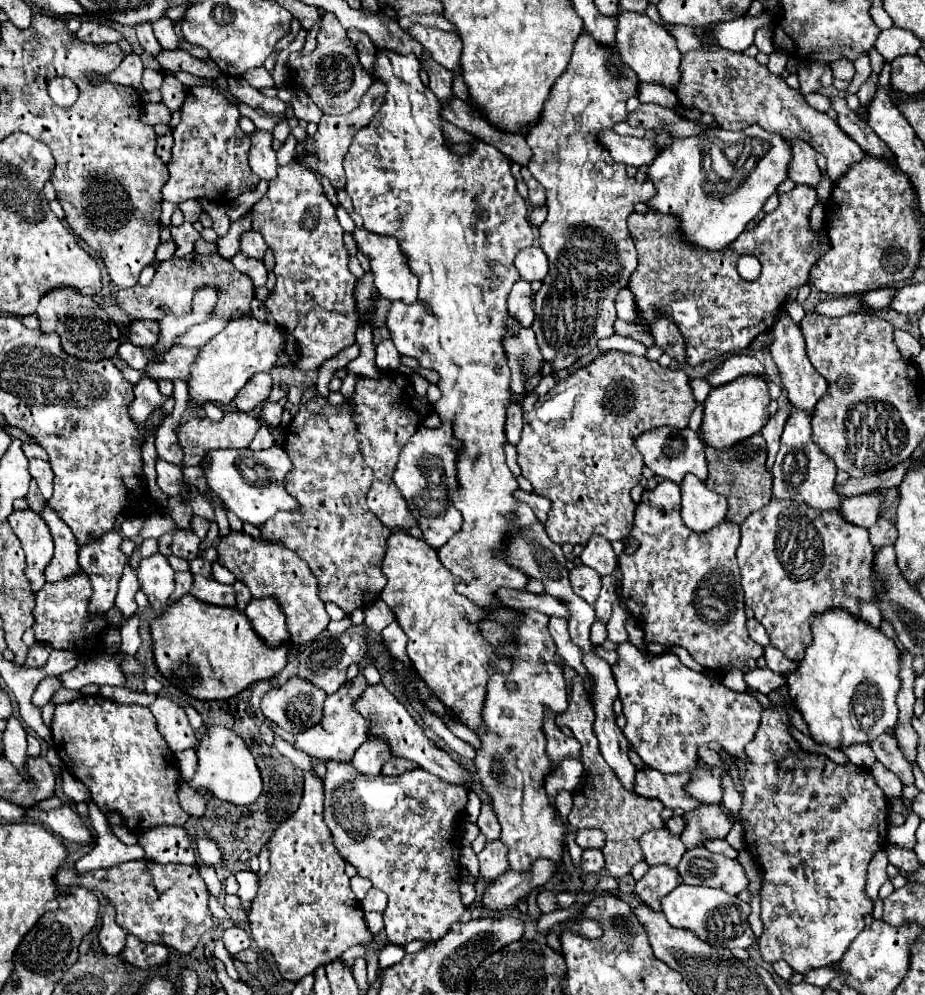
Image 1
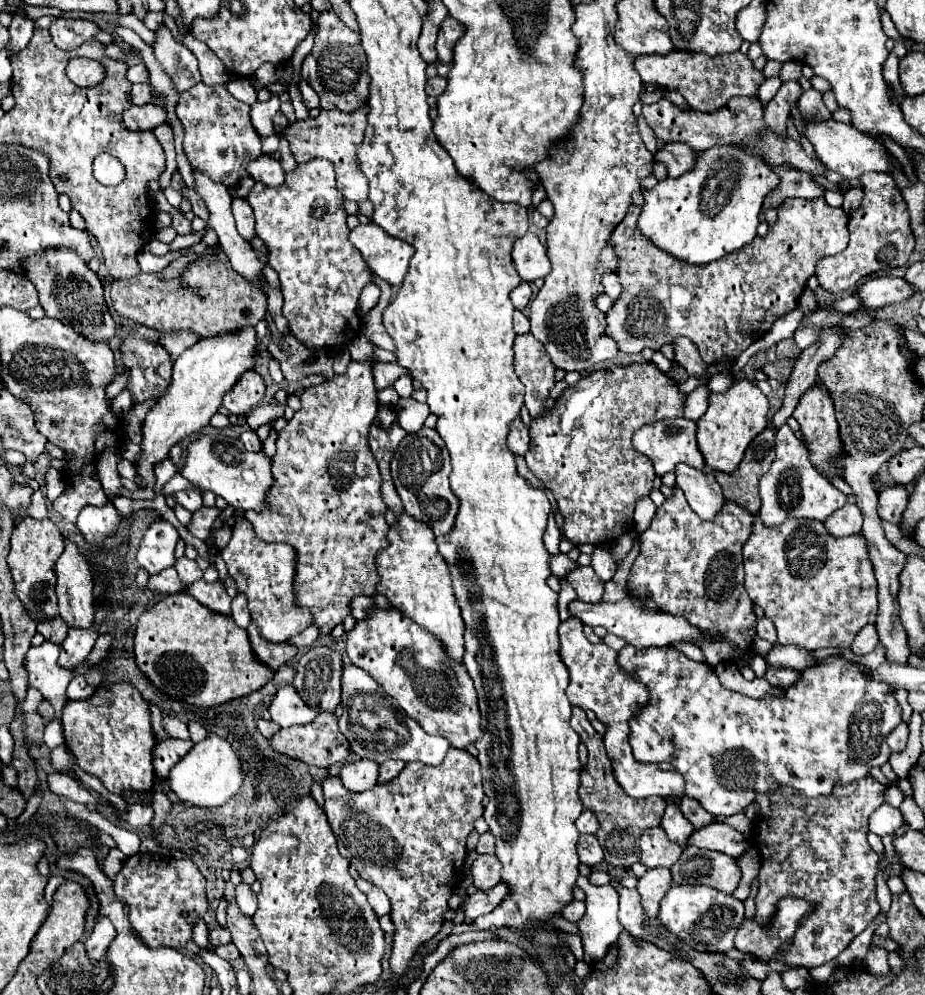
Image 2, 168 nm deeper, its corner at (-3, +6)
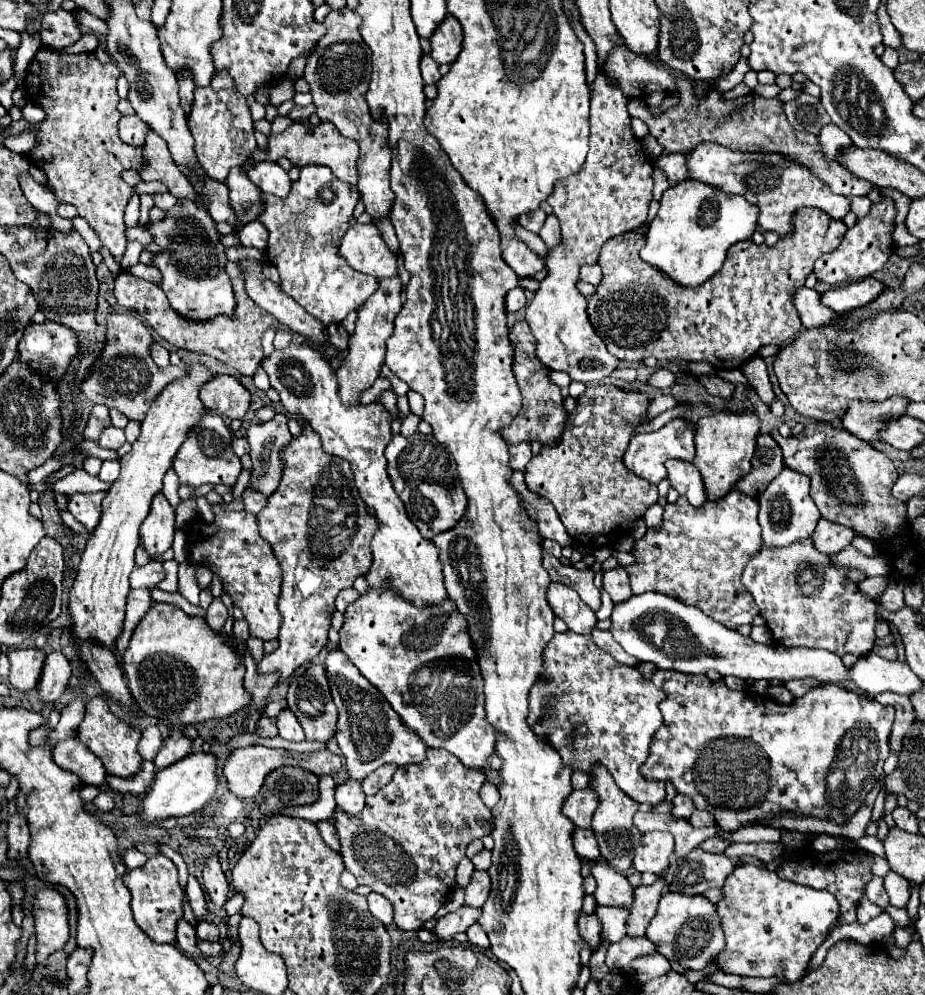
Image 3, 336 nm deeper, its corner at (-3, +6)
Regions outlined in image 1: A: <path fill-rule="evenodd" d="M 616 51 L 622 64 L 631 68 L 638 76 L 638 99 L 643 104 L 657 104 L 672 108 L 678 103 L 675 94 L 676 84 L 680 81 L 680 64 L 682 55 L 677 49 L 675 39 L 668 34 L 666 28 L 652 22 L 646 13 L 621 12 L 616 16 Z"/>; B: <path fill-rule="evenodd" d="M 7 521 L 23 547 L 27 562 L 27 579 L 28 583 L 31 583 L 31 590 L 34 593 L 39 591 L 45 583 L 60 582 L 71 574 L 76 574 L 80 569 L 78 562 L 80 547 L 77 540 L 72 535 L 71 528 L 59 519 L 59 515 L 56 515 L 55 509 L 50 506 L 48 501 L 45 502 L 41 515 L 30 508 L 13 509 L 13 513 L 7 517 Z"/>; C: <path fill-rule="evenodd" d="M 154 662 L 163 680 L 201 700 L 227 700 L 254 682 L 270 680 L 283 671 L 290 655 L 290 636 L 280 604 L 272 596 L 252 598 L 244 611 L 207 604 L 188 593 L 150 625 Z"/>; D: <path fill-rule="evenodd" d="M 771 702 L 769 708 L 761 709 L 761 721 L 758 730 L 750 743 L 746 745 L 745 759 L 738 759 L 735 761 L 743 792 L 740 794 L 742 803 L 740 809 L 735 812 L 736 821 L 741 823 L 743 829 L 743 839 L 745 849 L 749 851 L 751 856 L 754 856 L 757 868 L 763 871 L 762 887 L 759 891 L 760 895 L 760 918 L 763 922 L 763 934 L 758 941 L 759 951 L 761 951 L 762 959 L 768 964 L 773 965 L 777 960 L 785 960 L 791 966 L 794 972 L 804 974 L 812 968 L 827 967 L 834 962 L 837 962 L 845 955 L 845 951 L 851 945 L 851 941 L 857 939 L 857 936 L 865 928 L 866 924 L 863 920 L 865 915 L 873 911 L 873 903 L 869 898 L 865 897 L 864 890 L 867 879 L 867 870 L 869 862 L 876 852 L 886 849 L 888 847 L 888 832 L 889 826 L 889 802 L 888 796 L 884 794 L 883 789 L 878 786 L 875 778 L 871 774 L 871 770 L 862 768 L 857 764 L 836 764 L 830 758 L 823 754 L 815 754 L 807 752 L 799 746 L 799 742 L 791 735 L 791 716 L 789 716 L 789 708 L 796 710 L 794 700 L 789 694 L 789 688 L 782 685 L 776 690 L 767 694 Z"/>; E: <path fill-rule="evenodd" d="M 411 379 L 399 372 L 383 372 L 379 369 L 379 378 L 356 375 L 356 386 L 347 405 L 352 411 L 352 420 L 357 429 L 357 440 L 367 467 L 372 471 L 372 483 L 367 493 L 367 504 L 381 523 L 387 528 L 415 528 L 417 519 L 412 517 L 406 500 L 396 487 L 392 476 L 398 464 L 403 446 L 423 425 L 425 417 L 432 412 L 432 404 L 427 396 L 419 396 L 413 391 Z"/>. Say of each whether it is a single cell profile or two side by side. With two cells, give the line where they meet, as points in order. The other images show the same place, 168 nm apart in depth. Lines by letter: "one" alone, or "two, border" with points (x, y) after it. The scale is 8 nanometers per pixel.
A: two, border (640, 82), (663, 85), (674, 90)
B: two, border (40, 515), (46, 523), (53, 540), (53, 554), (43, 570), (43, 577), (46, 582)
C: two, border (244, 611), (251, 628), (268, 645), (288, 645)
D: one
E: one

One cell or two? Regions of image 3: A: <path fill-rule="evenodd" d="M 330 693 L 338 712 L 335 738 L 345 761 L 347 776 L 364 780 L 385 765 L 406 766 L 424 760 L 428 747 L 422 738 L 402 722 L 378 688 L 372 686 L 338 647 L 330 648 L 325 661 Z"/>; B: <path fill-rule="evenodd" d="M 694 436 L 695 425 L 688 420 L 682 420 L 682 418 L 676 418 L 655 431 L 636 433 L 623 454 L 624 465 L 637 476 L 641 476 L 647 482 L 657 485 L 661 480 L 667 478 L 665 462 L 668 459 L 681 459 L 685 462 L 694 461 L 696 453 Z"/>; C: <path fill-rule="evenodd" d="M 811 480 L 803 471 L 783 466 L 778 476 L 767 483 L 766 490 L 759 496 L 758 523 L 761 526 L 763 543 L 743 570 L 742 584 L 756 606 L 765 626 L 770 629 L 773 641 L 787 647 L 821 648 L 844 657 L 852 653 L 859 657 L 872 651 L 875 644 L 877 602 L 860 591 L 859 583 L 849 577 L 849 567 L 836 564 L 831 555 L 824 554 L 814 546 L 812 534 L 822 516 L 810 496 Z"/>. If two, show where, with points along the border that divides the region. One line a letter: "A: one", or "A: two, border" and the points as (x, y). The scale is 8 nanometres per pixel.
A: one
B: one
C: two, border (811, 537), (801, 537), (785, 545), (769, 546), (763, 543)

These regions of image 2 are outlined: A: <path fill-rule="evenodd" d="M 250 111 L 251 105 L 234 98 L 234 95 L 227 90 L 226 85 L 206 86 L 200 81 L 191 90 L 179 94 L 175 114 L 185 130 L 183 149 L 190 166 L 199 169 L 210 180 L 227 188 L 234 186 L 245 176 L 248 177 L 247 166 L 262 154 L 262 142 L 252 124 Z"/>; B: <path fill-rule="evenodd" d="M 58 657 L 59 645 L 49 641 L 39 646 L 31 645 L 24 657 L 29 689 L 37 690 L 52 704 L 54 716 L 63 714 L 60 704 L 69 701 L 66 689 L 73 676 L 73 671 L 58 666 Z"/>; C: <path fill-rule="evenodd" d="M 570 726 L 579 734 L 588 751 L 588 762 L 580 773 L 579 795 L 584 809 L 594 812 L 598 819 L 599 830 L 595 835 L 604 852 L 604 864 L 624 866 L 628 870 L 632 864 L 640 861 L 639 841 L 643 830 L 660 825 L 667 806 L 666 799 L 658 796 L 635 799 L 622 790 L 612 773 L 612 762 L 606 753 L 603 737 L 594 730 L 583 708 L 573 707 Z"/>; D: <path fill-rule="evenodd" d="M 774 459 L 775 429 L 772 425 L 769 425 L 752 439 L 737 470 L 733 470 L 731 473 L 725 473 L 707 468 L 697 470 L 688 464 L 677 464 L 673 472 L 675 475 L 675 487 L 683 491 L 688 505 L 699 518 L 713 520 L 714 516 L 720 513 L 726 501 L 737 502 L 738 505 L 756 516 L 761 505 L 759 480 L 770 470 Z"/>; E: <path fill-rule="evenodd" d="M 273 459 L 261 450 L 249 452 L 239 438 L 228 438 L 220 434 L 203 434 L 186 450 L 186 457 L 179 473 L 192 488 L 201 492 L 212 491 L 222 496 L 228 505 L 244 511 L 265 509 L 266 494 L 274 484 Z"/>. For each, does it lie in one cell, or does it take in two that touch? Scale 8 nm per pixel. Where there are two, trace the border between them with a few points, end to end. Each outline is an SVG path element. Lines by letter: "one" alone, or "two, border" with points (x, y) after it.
A: one
B: one
C: one
D: two, border (714, 471), (715, 480), (720, 487), (723, 497), (727, 500)
E: one

